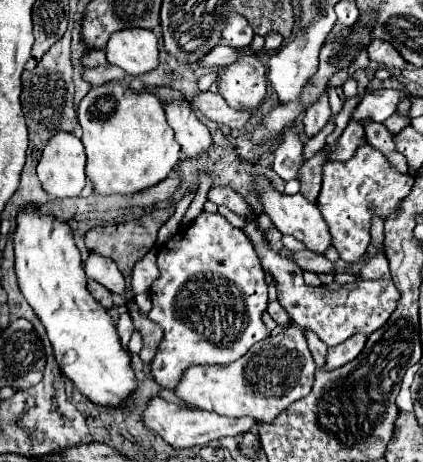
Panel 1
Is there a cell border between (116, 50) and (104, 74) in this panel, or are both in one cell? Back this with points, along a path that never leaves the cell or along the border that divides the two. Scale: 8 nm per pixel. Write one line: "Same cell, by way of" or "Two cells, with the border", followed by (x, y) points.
Two cells, with the border (108, 64), (116, 65), (116, 68), (122, 69), (129, 76), (129, 78)

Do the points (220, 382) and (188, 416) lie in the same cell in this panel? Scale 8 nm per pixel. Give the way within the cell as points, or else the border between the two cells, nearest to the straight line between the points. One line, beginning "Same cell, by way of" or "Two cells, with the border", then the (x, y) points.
Two cells, with the border (184, 404), (199, 407), (199, 409), (206, 409), (225, 417), (254, 417), (259, 425)

